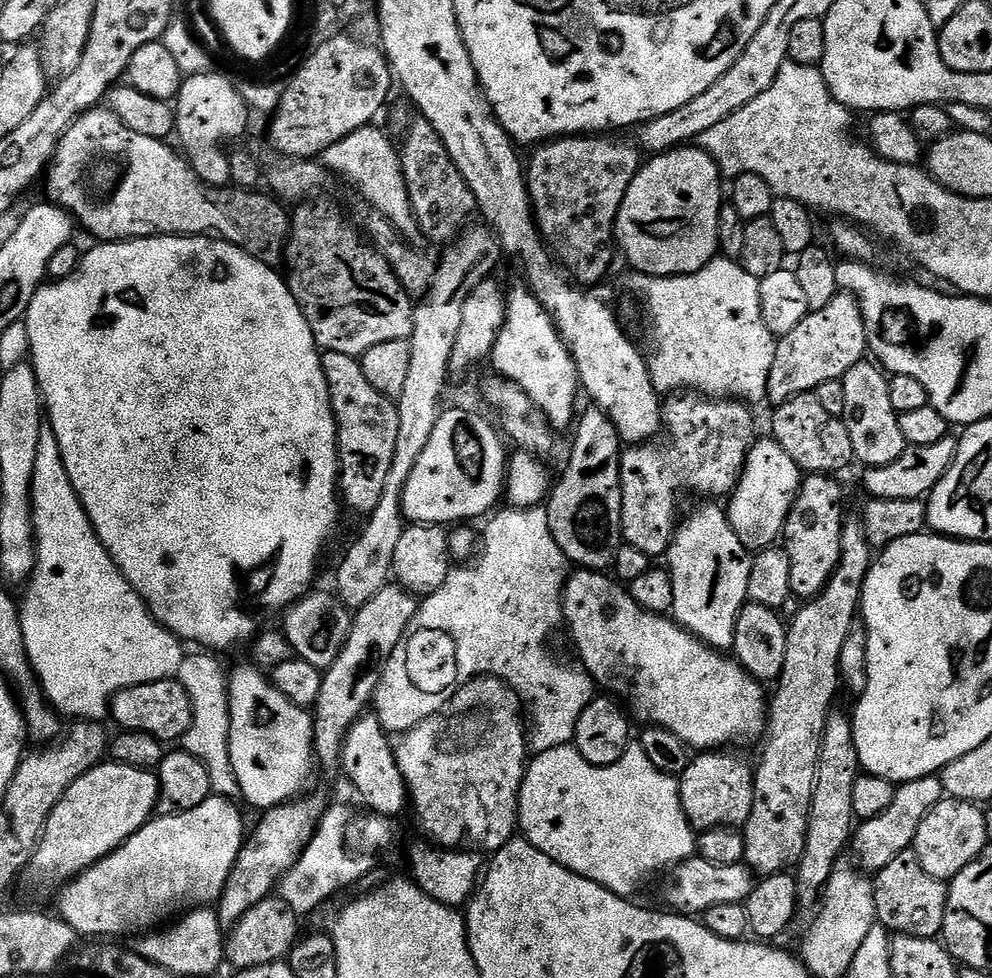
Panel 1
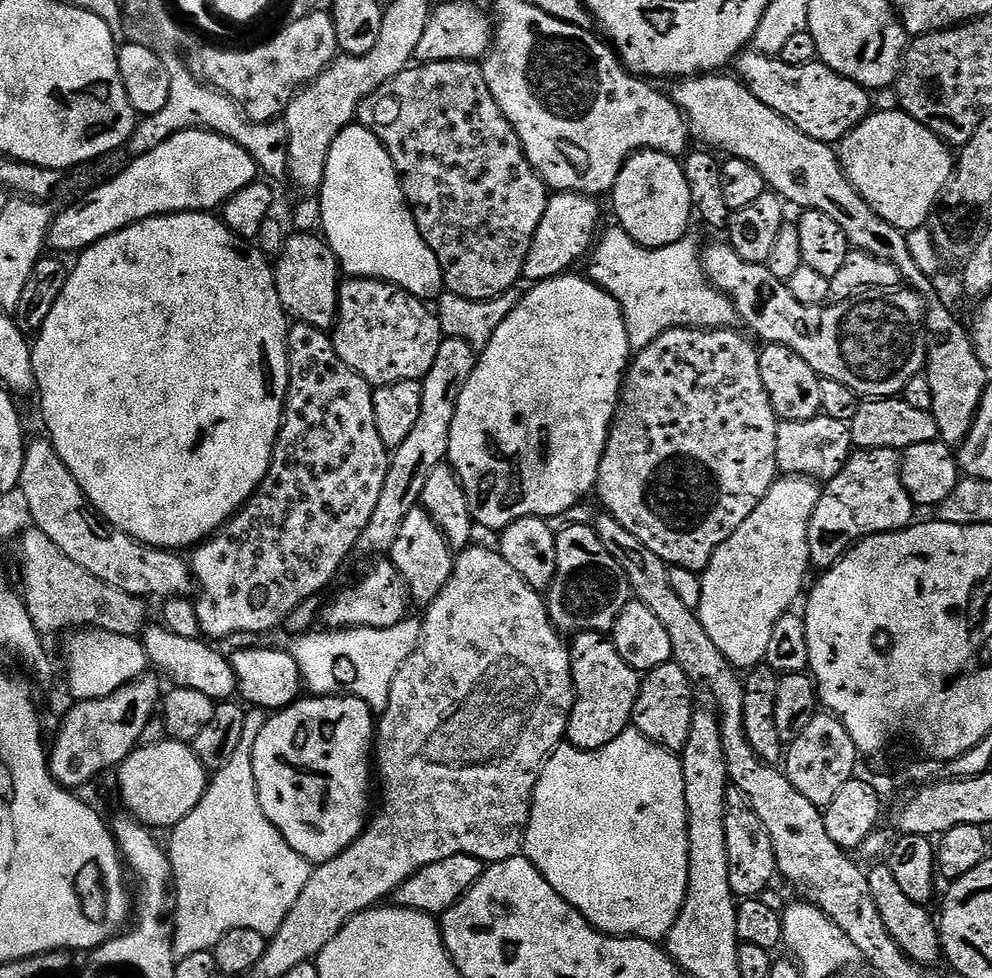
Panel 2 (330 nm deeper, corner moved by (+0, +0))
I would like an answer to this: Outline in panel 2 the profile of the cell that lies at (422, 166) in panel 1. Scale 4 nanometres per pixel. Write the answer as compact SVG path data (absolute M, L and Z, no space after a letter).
M443 60L433 64L417 63L402 74L390 78L390 82L386 82L378 90L374 90L374 94L370 94L364 99L356 111L356 120L363 128L375 134L382 142L384 149L390 154L396 172L400 175L404 200L412 212L414 222L418 226L422 238L426 238L426 246L430 246L430 250L434 250L434 254L442 266L445 289L468 300L494 299L496 296L503 295L504 292L515 289L519 285L518 282L521 283L524 274L524 263L526 254L530 250L530 242L534 242L534 234L542 222L542 214L546 214L550 189L544 183L544 179L530 166L514 126L510 126L510 122L502 114L498 102L494 102L494 94L490 94L490 86L486 86L483 67L470 60Z

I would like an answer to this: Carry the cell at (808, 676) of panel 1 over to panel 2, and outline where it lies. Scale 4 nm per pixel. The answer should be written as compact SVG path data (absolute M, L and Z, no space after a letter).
M856 448L842 471L823 485L808 531L813 569L833 568L853 544L881 532L900 532L913 523L914 505L900 477L901 453L895 448Z

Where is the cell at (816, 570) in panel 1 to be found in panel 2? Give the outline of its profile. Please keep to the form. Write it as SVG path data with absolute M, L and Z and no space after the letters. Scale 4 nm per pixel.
M823 414L806 422L778 423L776 435L776 470L780 474L799 474L817 482L833 480L844 468L845 462L852 457L852 429L848 424L838 422Z

